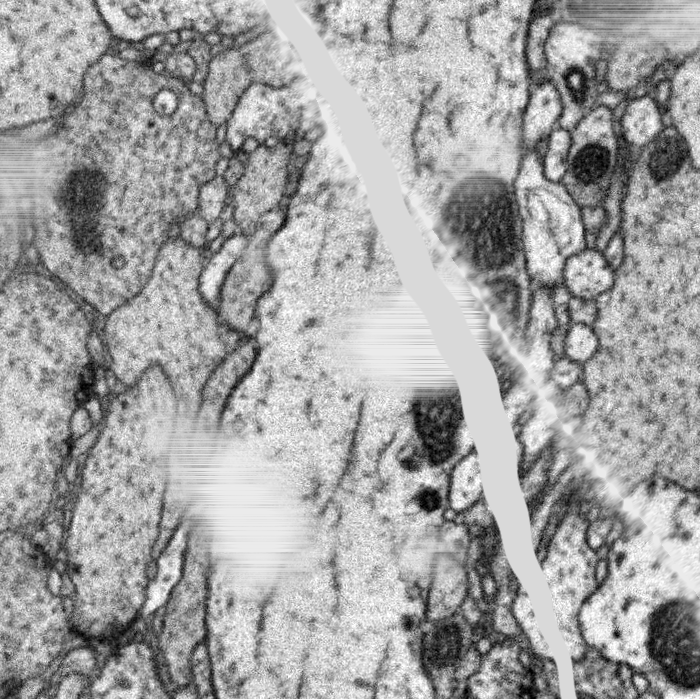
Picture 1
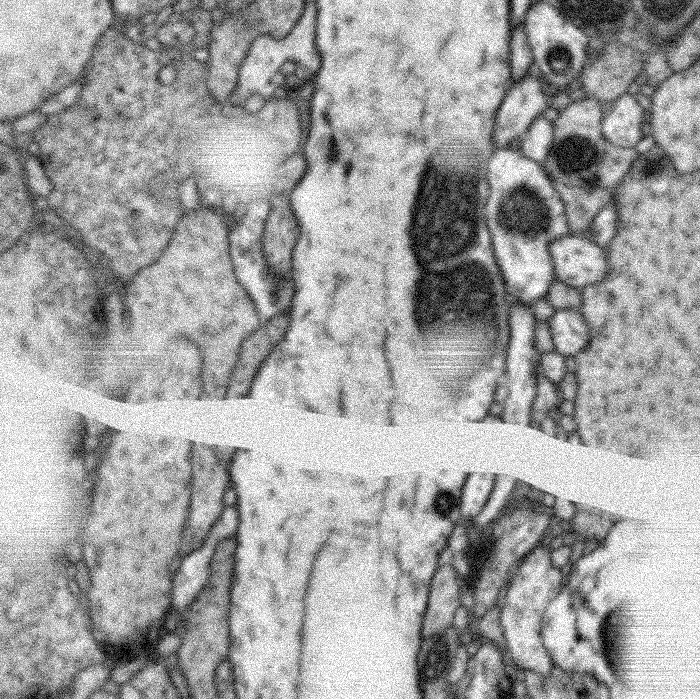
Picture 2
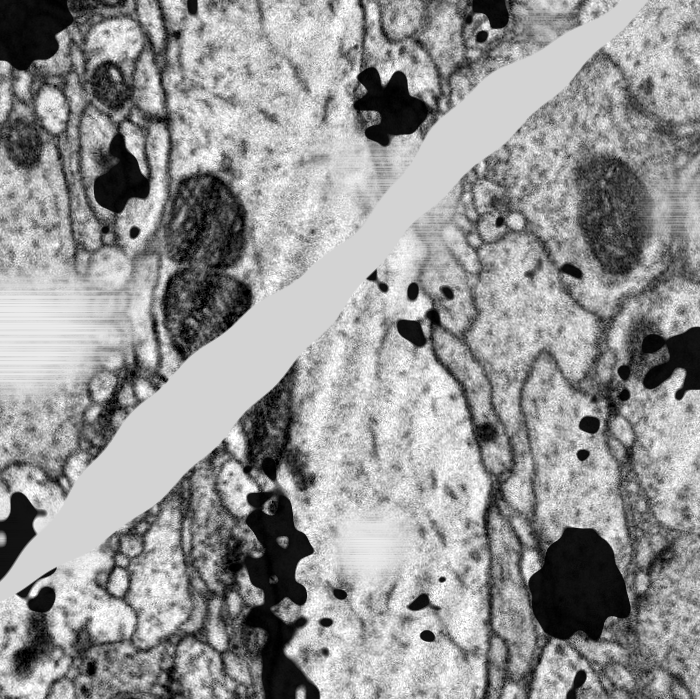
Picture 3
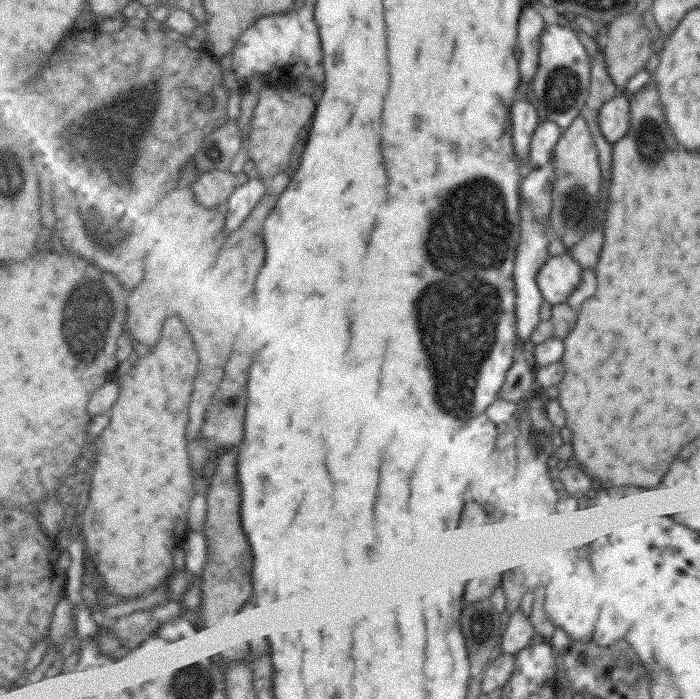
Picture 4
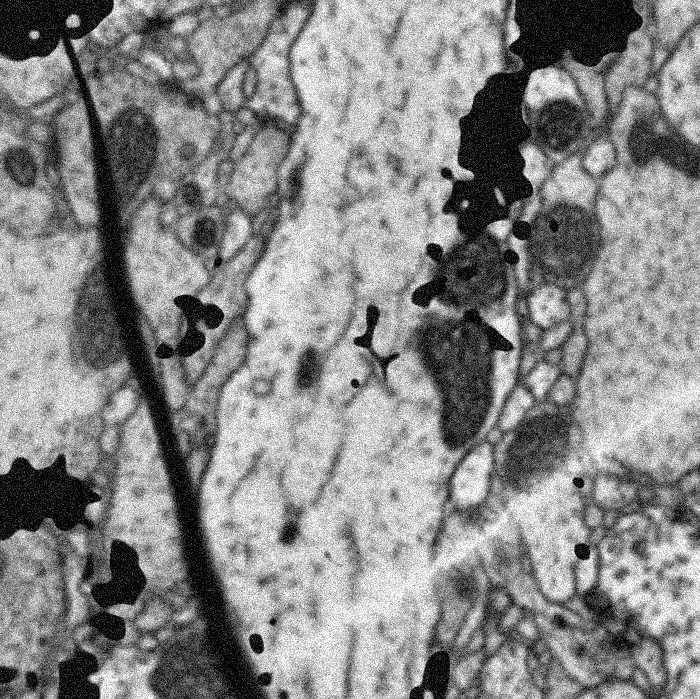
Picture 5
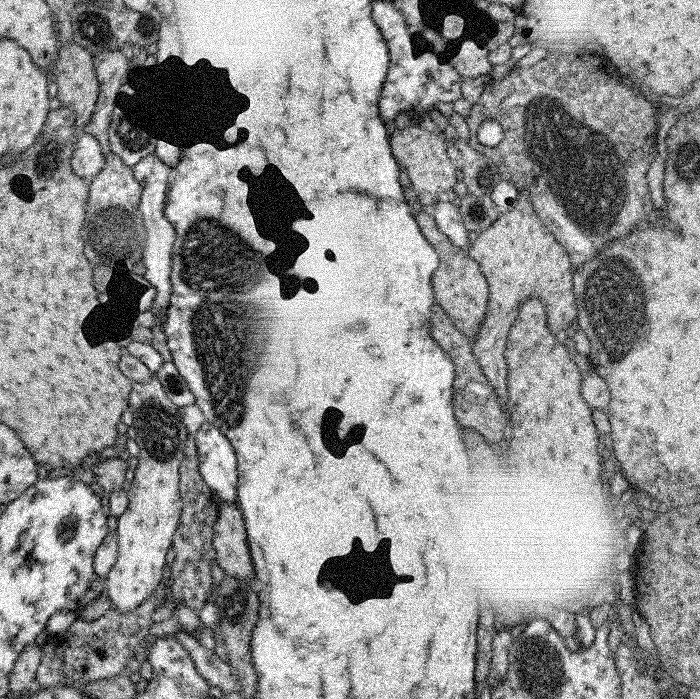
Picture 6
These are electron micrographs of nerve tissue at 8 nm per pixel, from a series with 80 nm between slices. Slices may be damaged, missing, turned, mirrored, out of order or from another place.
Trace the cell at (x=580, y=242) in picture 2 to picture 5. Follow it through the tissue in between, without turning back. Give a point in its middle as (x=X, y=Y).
(x=548, y=306)

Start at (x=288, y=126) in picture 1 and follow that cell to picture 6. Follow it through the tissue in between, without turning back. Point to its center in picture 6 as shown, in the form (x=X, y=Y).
(x=415, y=82)

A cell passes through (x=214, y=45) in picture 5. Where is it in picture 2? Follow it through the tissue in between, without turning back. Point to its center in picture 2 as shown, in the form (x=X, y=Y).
(x=281, y=9)

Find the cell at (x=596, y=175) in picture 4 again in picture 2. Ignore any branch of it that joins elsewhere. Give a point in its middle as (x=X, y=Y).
(x=579, y=153)

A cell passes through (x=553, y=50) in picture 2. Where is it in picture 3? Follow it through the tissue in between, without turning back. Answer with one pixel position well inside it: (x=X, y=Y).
(x=109, y=46)

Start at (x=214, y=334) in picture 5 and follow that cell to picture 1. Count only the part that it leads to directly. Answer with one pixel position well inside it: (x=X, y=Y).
(x=248, y=281)

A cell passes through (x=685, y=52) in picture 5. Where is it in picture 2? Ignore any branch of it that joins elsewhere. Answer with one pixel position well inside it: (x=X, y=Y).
(x=698, y=112)

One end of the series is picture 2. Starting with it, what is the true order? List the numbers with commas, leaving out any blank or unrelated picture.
2, 1, 3, 4, 6, 5

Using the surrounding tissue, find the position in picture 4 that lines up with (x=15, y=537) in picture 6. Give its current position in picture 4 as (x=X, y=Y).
(x=677, y=561)

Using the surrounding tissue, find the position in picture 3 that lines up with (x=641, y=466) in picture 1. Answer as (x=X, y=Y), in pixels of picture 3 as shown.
(x=37, y=447)

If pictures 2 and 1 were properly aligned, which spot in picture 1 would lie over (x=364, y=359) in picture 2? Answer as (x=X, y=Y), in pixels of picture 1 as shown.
(x=339, y=404)

